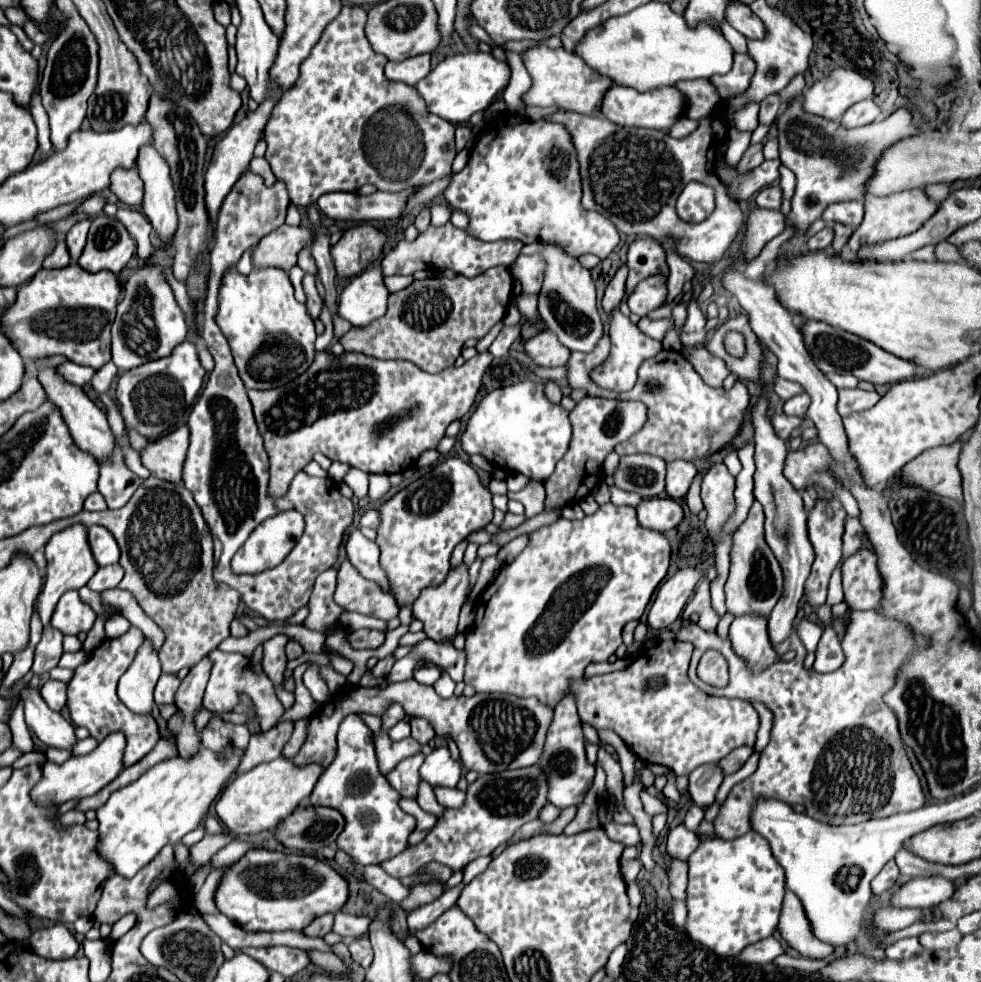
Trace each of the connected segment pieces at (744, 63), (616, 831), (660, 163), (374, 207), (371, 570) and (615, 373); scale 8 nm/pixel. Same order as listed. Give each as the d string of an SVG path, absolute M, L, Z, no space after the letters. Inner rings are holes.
M735 54L733 68L725 76L713 76L713 80L709 80L715 86L721 104L725 104L729 96L741 96L741 92L749 88L749 80L753 78L753 68L755 64L749 54Z
M607 822L603 826L603 830L607 832L607 836L615 842L621 842L625 846L637 846L641 842L639 838L639 828L637 826L629 826L629 824L617 824L617 822Z
M721 104L715 112L701 118L699 126L685 138L671 138L667 132L649 130L649 128L625 128L609 122L603 116L583 116L575 112L553 112L543 120L565 124L567 132L573 136L573 146L577 148L579 172L583 182L583 208L603 214L617 226L619 232L633 238L649 236L655 240L669 236L677 244L677 252L681 252L683 258L691 262L705 262L705 264L719 262L723 252L731 246L731 242L741 232L741 226L743 226L741 208L737 202L733 202L727 196L727 190L721 188L721 182L713 172L719 148L727 136L727 128L721 120ZM689 182L701 182L715 188L715 210L711 212L709 218L705 218L699 224L683 222L675 212L675 200L679 198L679 194Z
M405 188L401 192L373 192L371 196L357 196L353 192L329 192L319 198L319 210L331 220L395 220L407 206L407 200L421 188Z
M353 530L345 548L347 548L349 562L355 564L355 568L361 572L361 576L365 576L367 580L377 582L381 586L381 590L385 590L387 594L393 594L389 578L385 576L385 570L379 564L377 542L367 540L359 530Z
M619 306L611 312L609 338L611 338L611 352L609 352L607 360L601 366L593 368L591 380L599 388L607 388L607 390L613 390L613 392L625 392L625 390L629 390L635 384L637 368L641 366L641 362L651 358L653 354L657 354L663 346L661 346L661 342L643 336L635 324L631 324L627 318L623 318L623 314L619 312Z

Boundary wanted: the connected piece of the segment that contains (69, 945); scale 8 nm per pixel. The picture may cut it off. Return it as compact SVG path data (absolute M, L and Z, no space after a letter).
M53 924L53 926L45 926L45 928L35 930L29 936L29 942L37 954L51 958L51 960L73 958L79 952L77 938L63 924Z

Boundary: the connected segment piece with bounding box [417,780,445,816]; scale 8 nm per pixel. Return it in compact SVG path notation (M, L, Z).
M419 780L417 804L423 808L423 812L429 812L429 814L433 814L433 816L439 816L439 814L443 814L443 810L445 810L445 806L441 806L441 804L435 800L433 788L431 788L429 784L425 784L425 780Z

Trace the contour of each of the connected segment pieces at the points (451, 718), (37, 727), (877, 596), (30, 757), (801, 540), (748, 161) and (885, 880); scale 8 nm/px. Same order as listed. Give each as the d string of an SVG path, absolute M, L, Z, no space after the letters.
M405 680L397 684L383 684L375 688L363 688L363 686L347 686L343 694L335 694L329 698L319 712L315 712L309 718L307 724L307 738L299 750L299 754L293 758L293 764L305 766L305 764L319 764L329 766L335 758L337 748L337 728L341 720L347 714L375 714L381 716L385 708L391 702L399 702L409 716L421 716L431 722L437 736L451 734L457 748L459 748L459 760L465 770L475 770L477 774L493 774L503 770L515 770L515 768L527 768L537 762L541 756L545 734L553 718L553 710L539 700L533 698L519 698L513 694L475 694L471 698L459 696L459 698L441 698L433 690L433 686L423 686L417 680Z
M25 684L19 692L19 698L25 708L27 726L37 734L37 738L45 746L69 750L77 742L73 724L67 722L61 714L49 710L37 688L31 688L29 684Z
M871 548L857 550L843 562L843 592L851 610L871 610L881 600L881 574Z
M30 751L28 753L25 753L24 755L20 756L13 764L12 768L13 769L21 769L25 767L26 765L31 765L31 764L39 764L41 765L45 762L45 756L41 753L36 753L33 751Z
M761 398L757 406L753 408L753 426L755 426L755 500L761 502L765 510L765 540L769 548L773 550L781 570L785 572L785 588L781 594L781 600L775 604L771 616L769 616L769 636L773 644L783 642L791 628L793 620L797 616L799 600L803 596L805 580L811 572L813 564L813 546L807 538L807 512L801 500L801 494L789 484L789 480L783 476L783 464L787 456L787 444L773 432L773 426L767 416L767 400Z
M751 144L745 154L743 154L743 160L737 164L737 170L739 172L749 172L753 170L755 166L759 166L763 162L763 144Z
M889 860L889 862L883 866L883 870L871 880L871 890L873 890L873 894L881 894L881 892L889 890L889 888L895 884L897 876L899 876L899 868L897 868L895 860Z

